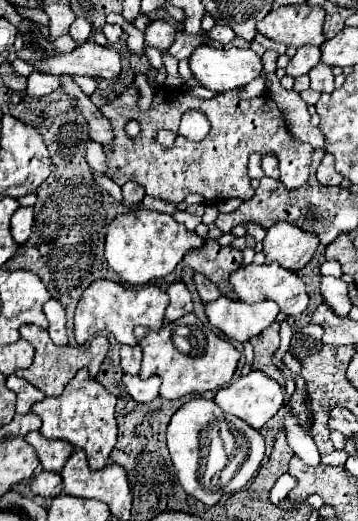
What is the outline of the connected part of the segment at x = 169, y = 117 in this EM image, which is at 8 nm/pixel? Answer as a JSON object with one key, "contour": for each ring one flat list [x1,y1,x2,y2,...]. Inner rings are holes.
{"contour":[[130,85,114,101,108,101,100,107,100,111,110,119,114,129,112,147,104,149,108,159,106,175,120,187,128,181,136,181,146,189,148,195,172,203,184,201,184,197,190,193,202,195,210,205,218,205,220,201,232,197,248,201,255,190,250,185,246,165,252,153,260,153,260,155,274,155,278,159,282,183,286,187,302,187,302,183,306,183,306,179,310,177,314,147,290,133,284,115,280,113,280,109,276,107,276,103,268,93,252,99,242,99,240,93,242,87,218,93,216,97,204,101,196,97,192,99,186,91,176,91,170,97,170,89,168,91,158,89,152,107,148,111,140,111,136,107,136,87],[192,109,202,111,210,121,210,133,198,143,196,141,192,143,178,133,182,115],[128,119,136,119,140,123,142,133,138,139,130,139,124,133,124,123],[158,129,168,129,178,133,174,149,164,151,162,147,158,147,158,143,154,141]]}

